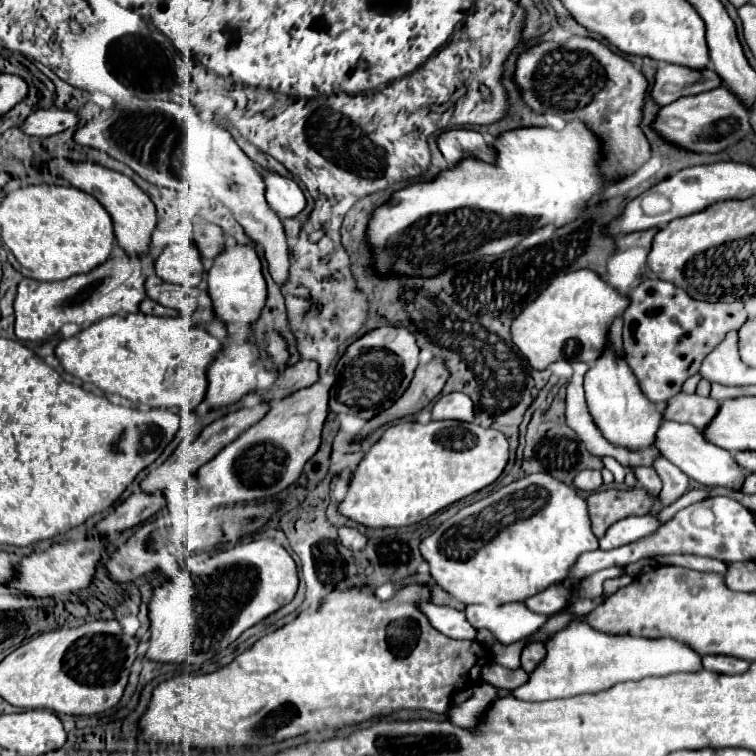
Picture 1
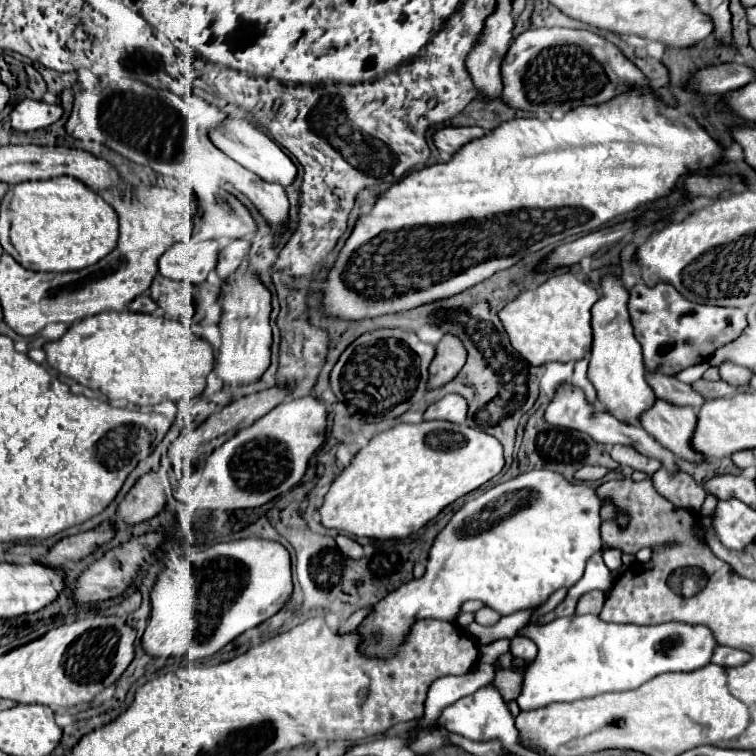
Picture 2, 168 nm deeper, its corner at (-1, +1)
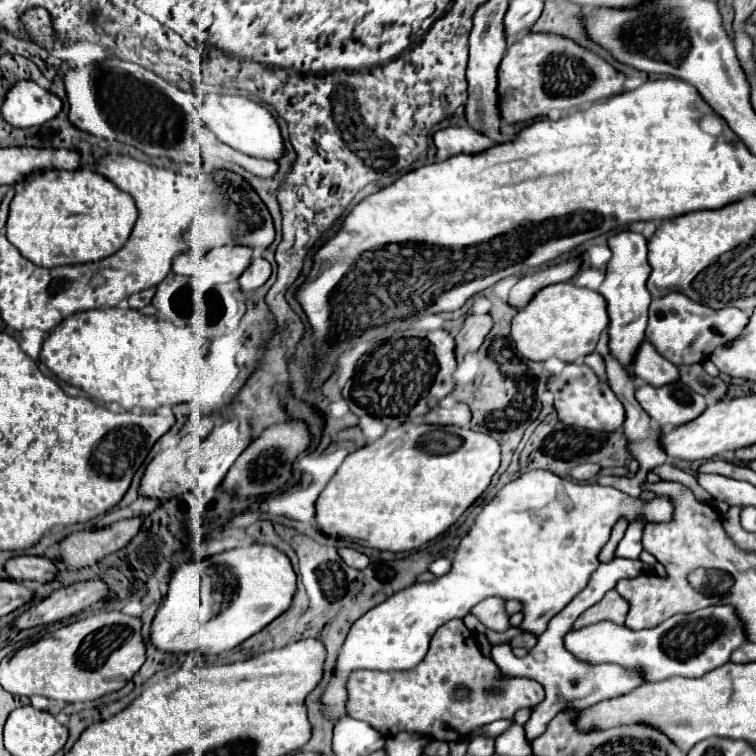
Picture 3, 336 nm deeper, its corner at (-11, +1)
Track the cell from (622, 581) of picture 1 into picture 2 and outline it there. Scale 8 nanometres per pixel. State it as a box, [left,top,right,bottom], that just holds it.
[517,615,717,709]

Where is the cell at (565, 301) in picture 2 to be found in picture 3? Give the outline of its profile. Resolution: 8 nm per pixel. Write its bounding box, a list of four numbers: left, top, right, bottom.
[511,281,609,363]

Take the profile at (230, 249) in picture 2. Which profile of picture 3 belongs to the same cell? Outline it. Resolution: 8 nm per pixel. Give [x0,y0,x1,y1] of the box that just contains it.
[239,257,271,293]

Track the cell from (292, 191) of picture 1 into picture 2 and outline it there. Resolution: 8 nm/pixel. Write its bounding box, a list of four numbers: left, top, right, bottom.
[211,119,297,187]

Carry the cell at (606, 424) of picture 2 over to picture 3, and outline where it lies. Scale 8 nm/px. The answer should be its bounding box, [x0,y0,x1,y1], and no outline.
[547,363,625,431]

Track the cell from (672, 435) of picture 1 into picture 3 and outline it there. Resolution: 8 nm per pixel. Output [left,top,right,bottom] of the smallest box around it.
[635,379,707,427]

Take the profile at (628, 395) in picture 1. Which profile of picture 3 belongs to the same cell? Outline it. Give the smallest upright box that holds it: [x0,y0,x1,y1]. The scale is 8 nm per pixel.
[599,231,651,365]

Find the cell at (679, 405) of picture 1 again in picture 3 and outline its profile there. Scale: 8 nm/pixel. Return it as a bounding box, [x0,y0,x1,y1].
[631,341,679,385]

